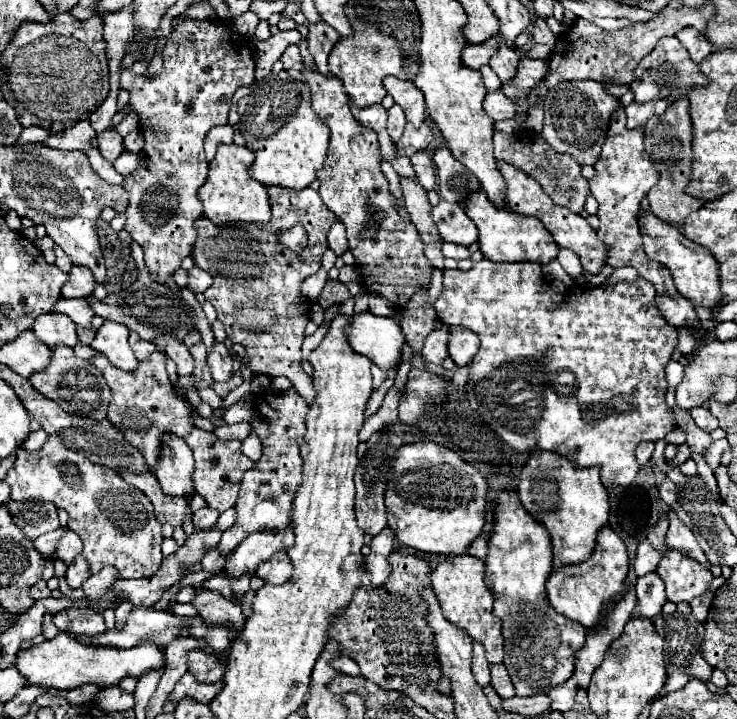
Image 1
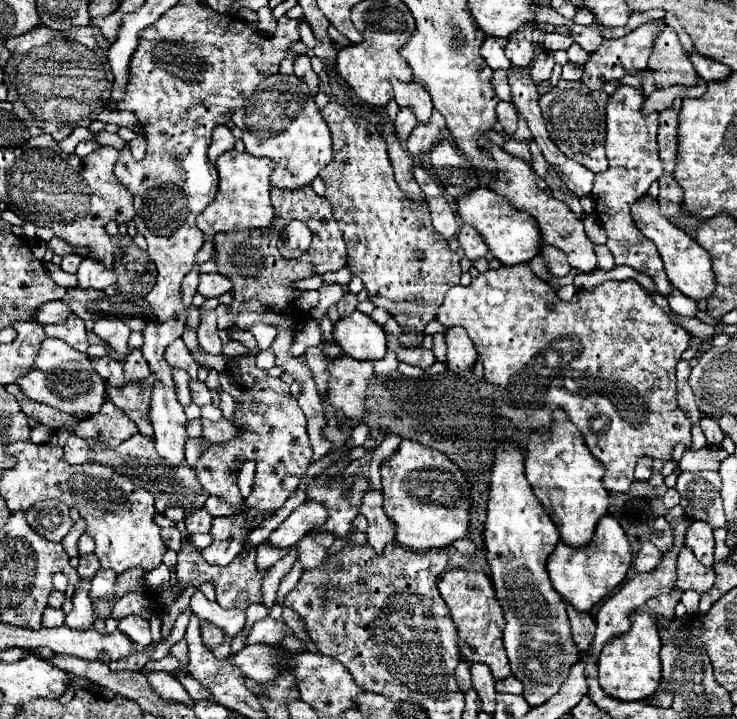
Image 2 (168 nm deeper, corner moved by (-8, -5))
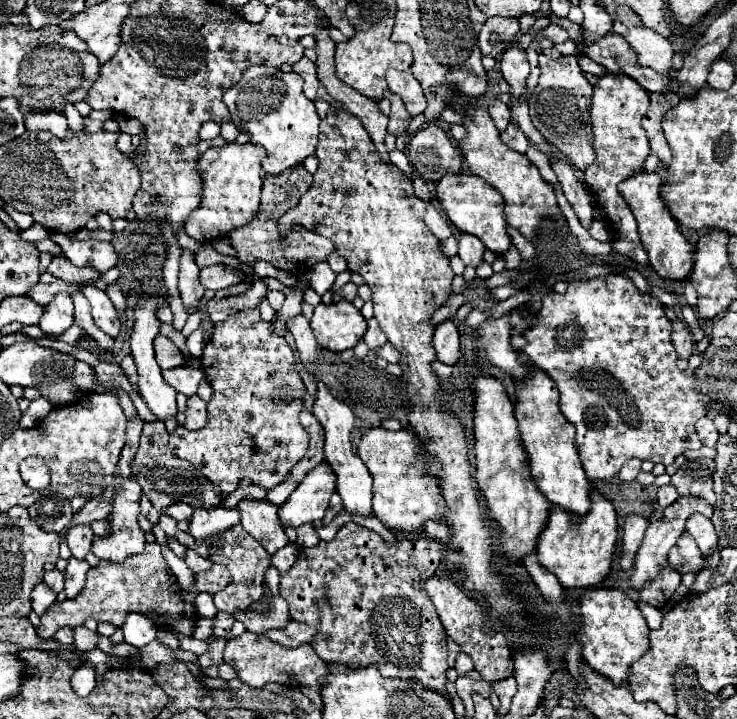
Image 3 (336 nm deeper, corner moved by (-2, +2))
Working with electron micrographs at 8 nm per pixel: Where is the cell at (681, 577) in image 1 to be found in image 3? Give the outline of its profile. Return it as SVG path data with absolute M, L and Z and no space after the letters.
M682 533L678 543L668 553L670 565L678 573L700 573L704 569L704 555L700 553L694 537L690 533Z

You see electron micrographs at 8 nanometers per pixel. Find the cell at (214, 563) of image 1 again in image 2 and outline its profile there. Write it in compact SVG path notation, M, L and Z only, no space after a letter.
M240 514L240 516L230 516L230 518L214 518L210 536L212 536L212 546L202 550L202 556L208 564L218 564L226 566L234 560L236 554L242 552L248 534L250 534L250 514Z

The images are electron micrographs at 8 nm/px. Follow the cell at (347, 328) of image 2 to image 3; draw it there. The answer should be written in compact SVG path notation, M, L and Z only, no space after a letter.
M340 301L330 305L318 303L310 327L320 347L330 351L344 351L362 341L368 323L352 303Z

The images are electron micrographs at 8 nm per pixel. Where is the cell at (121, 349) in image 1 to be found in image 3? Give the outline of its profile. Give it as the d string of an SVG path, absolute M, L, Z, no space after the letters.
M84 283L82 293L86 295L86 299L92 305L92 317L94 317L96 327L100 327L110 337L118 337L122 323L120 323L118 311L114 309L110 297L104 291L96 289L92 283Z

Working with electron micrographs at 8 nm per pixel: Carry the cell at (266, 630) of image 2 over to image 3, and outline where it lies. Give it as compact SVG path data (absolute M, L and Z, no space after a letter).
M288 621L284 629L270 629L264 635L270 637L272 641L282 643L282 645L298 647L302 643L310 643L312 637L314 637L314 633L316 633L314 627L308 627L308 625L298 623L298 621Z

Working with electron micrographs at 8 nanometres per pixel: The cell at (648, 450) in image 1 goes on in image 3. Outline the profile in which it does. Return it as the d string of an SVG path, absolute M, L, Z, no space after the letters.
M630 459L630 461L620 469L620 475L618 475L618 477L620 477L622 481L634 481L636 475L640 473L640 463L642 463L640 459Z

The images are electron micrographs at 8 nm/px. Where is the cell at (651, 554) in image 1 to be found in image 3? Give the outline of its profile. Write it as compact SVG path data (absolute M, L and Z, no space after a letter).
M630 515L626 519L624 535L622 535L622 557L620 557L622 569L630 569L634 565L634 559L636 559L636 553L642 545L646 527L648 527L648 521L640 515Z

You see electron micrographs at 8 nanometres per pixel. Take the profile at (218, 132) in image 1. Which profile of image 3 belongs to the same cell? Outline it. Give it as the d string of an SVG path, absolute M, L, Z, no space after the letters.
M212 121L210 123L204 123L202 129L200 129L200 139L212 141L216 137L220 137L220 125L218 123L212 123Z

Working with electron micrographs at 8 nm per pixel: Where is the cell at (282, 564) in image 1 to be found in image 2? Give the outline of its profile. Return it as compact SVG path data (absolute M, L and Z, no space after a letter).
M264 540L264 542L258 544L256 554L258 554L258 560L256 560L258 568L260 568L260 570L268 570L268 568L272 568L284 554L288 554L288 548L282 548L282 550L280 550L280 548L274 548L274 546L270 544L270 540Z

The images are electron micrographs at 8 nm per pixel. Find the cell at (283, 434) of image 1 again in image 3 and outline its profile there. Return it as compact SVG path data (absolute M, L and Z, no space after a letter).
M256 307L216 323L200 361L214 389L208 401L210 419L198 431L178 427L170 435L170 451L190 461L224 495L236 491L244 475L262 489L274 489L288 477L290 469L308 449L308 433L298 421L302 401L272 397L272 393L304 393L292 347L284 337L272 335L272 323L264 323Z

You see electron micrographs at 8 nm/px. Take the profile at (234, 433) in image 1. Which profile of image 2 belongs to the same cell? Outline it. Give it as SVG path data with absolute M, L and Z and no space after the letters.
M202 418L202 438L206 438L208 442L226 442L232 440L234 436L238 436L238 430L226 418L218 422L210 422Z

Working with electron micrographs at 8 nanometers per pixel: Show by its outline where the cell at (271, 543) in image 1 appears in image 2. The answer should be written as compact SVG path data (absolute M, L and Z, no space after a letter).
M306 500L302 506L292 510L292 514L280 524L278 530L270 534L270 544L290 548L296 544L306 532L312 532L326 522L326 508L314 500Z

